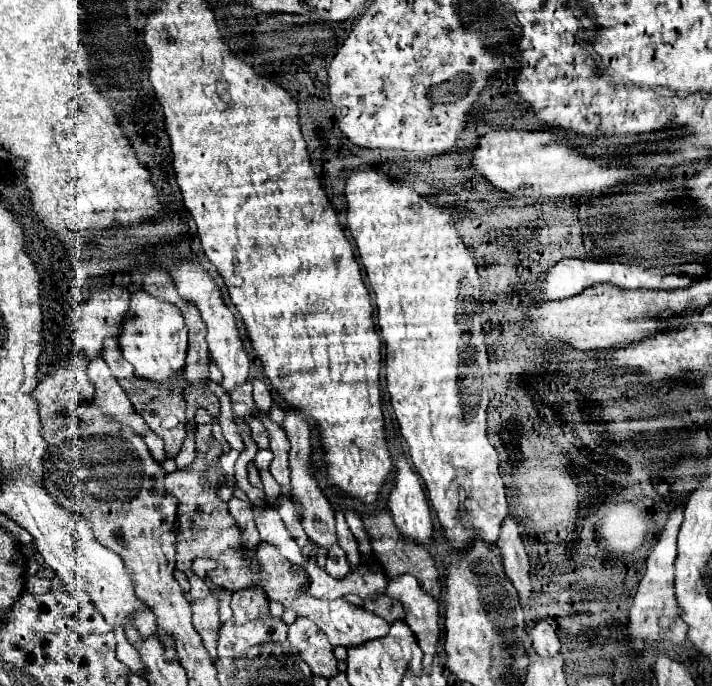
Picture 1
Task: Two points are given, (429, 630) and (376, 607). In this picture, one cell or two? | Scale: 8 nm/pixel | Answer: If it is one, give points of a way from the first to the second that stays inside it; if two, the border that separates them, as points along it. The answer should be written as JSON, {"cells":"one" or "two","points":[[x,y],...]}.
{"cells":"two","points":[[386,594],[387,596],[397,599],[404,606],[404,611],[407,615],[405,621]]}

